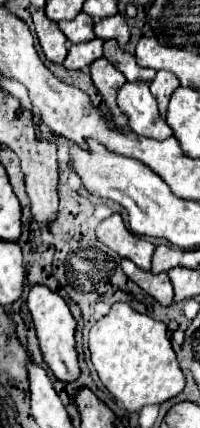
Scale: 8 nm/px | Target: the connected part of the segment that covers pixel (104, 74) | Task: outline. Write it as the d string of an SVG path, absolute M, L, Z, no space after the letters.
M98 58L96 62L92 62L90 72L92 72L94 86L96 86L98 92L102 94L104 104L108 106L108 110L110 110L110 114L112 114L114 126L116 126L118 130L126 130L128 120L124 118L124 114L120 114L120 110L118 110L118 106L116 106L116 94L118 94L118 90L122 88L122 84L126 82L124 74L122 74L120 70L116 70L106 58Z

